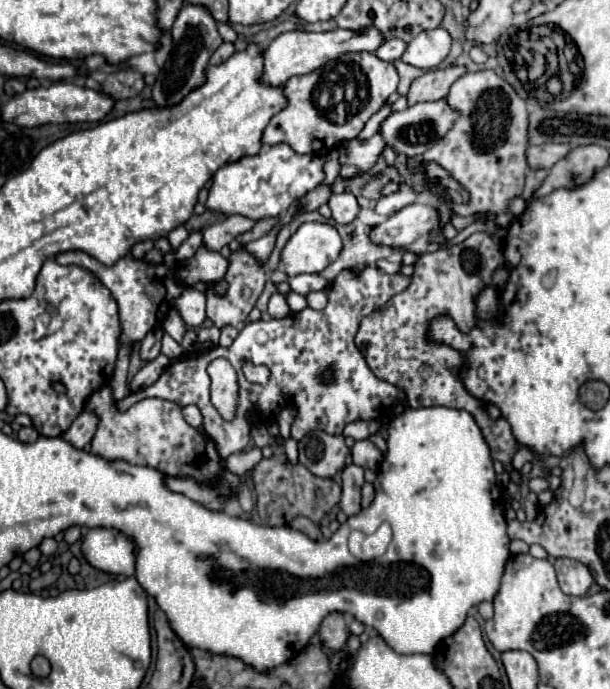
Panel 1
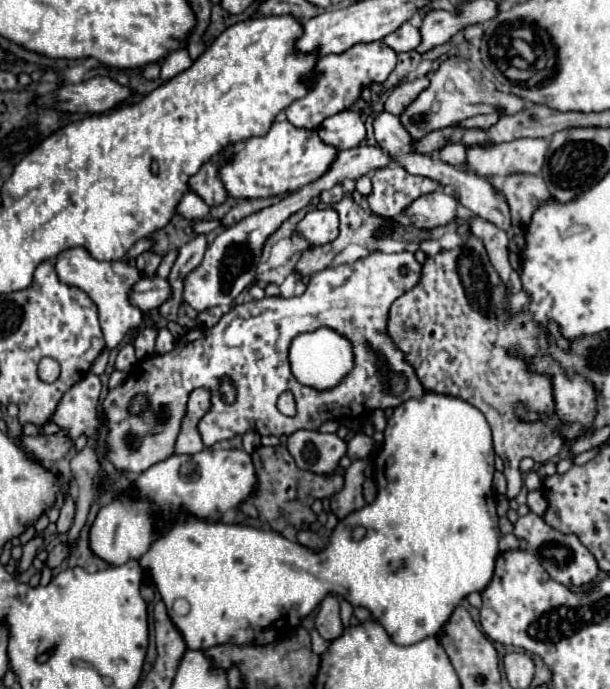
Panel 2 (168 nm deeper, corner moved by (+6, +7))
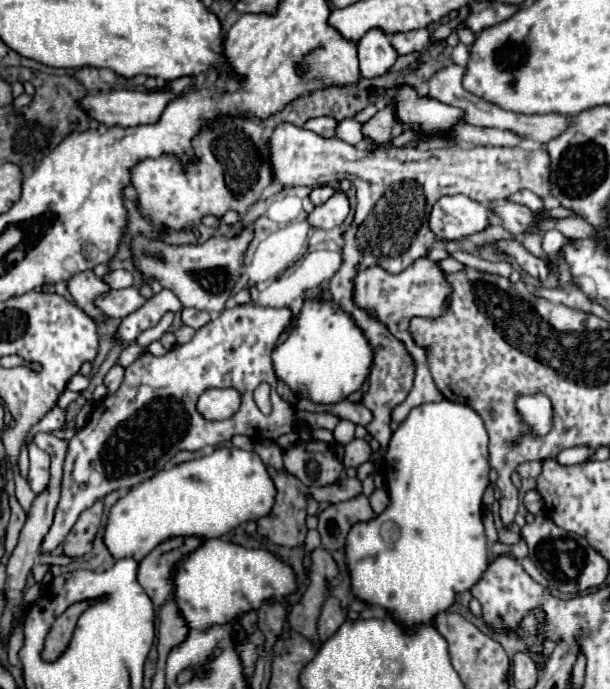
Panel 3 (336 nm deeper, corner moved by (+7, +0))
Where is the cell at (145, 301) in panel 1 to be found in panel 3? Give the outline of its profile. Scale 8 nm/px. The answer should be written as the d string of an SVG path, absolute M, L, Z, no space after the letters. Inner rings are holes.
M82 271L78 275L74 275L70 281L68 281L68 291L72 293L76 305L80 309L86 311L86 315L90 315L92 319L96 321L102 321L104 315L96 309L94 305L94 299L102 293L106 293L110 287L100 279L96 277L92 271Z

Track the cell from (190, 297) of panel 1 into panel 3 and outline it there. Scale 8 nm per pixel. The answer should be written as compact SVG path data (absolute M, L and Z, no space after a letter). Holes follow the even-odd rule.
M126 287L126 289L110 289L96 297L94 305L100 309L104 317L114 317L122 319L128 313L136 311L140 305L144 305L144 297L136 287Z

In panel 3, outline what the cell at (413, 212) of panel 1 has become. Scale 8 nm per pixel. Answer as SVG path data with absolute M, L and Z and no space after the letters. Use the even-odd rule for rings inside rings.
M466 195L442 197L430 215L430 229L442 241L456 241L468 235L484 231L492 219L494 211L488 205L482 205Z

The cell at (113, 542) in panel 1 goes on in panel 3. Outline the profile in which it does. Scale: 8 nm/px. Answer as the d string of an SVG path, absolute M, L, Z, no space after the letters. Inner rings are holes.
M218 447L212 455L162 469L152 479L128 491L110 511L104 543L110 553L142 561L158 543L170 537L222 537L244 521L270 513L276 497L268 467L254 451Z

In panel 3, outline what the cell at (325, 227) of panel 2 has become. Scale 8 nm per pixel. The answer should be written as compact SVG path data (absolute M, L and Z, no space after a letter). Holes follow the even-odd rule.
M336 191L326 203L314 207L314 211L308 215L308 223L320 229L334 229L340 227L346 215L348 215L348 197L344 191Z

